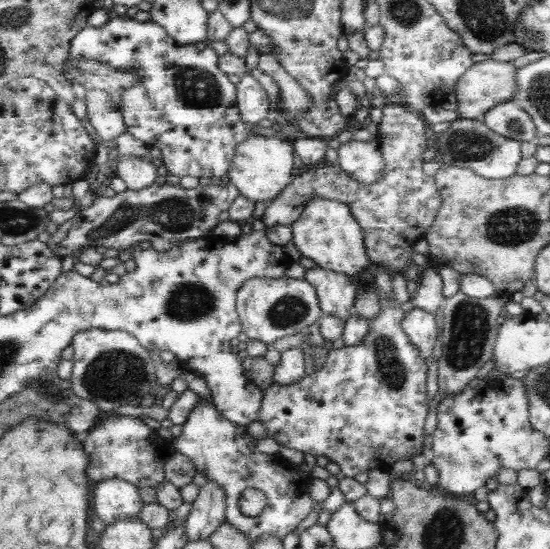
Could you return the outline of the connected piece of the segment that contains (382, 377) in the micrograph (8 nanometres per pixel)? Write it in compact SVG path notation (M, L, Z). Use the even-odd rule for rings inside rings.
M380 296L378 297L378 304L378 316L369 319L370 334L360 344L350 347L344 346L340 349L329 348L329 355L322 369L310 376L306 376L300 382L289 385L275 382L265 392L262 410L259 413L259 421L267 428L266 436L268 438L274 438L281 446L300 450L306 455L307 459L312 460L316 456L325 456L329 461L336 463L344 476L349 478L354 478L356 474L360 473L369 474L374 469L389 470L396 461L404 460L405 458L412 459L414 456L424 453L422 450L422 424L424 424L424 416L426 416L426 366L424 366L420 351L409 342L405 331L400 330L400 320L402 320L402 316L405 316L405 314L402 314L402 310L398 308L398 312L396 312L394 308L388 306L387 300L382 299Z

